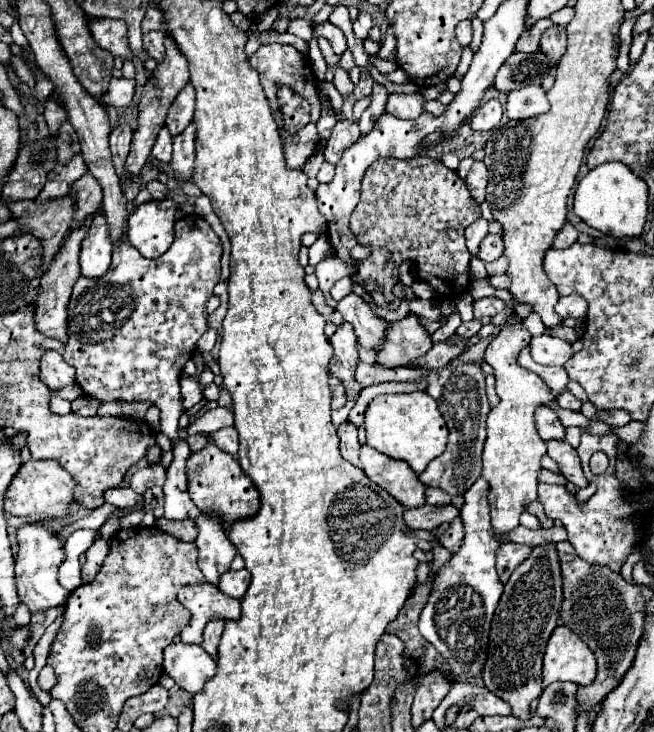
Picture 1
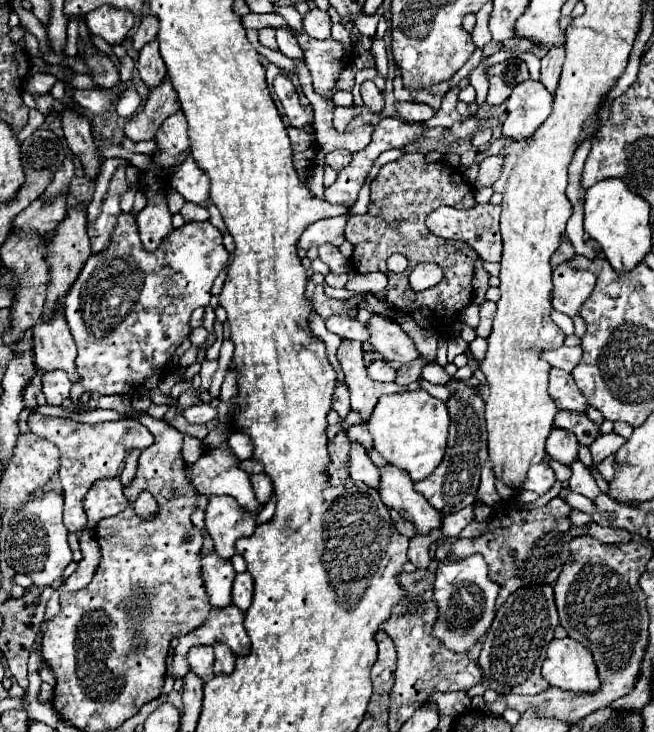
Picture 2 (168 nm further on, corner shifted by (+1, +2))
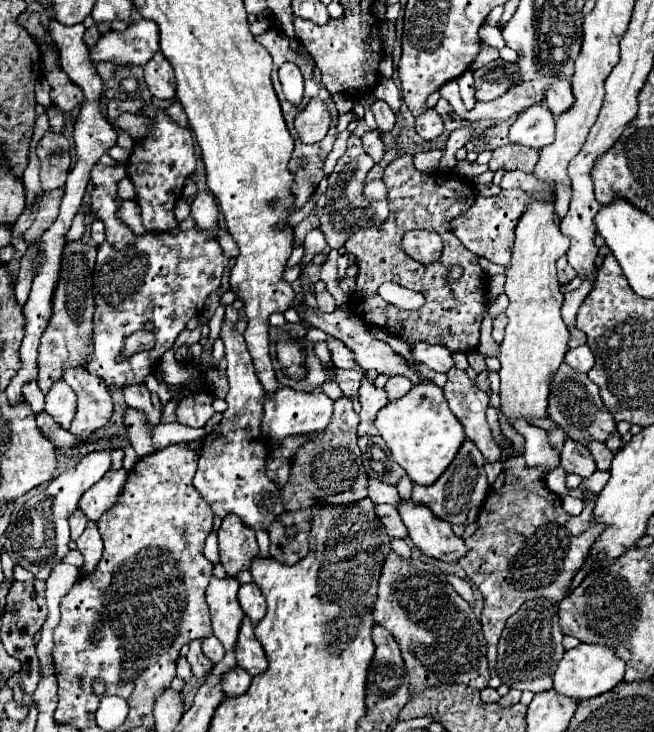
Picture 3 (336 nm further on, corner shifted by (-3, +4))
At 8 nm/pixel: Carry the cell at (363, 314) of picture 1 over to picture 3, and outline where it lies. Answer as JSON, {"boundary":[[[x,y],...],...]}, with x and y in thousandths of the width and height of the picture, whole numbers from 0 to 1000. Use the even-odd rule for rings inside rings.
{"boundary":[[[633,470],[630,473],[630,486],[639,492],[639,495],[648,495],[654,503],[667,505],[667,508],[676,508],[682,511],[685,503],[694,500],[694,492],[691,492],[691,481],[679,473],[661,473],[661,470]]]}

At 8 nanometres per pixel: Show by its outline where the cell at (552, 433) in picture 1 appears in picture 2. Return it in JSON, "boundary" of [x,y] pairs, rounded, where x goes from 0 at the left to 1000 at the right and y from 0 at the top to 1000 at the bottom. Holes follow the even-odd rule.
{"boundary":[[[844,587],[835,601],[835,617],[859,634],[875,634],[884,626],[881,596],[872,587]]]}

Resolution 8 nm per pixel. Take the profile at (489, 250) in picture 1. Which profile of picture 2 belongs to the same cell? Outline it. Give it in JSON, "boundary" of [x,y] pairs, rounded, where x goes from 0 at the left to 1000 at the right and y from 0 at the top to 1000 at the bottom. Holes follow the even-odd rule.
{"boundary":[[[728,279],[719,287],[700,287],[700,284],[670,284],[651,298],[651,309],[661,320],[676,322],[679,327],[709,328],[716,331],[737,355],[743,358],[765,358],[768,350],[768,328],[765,328],[765,311],[761,311],[761,298],[765,298],[765,281],[752,279]]]}

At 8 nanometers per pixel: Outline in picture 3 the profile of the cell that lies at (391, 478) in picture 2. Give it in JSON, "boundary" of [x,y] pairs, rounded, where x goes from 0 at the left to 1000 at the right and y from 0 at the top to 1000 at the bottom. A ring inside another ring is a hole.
{"boundary":[[[612,686],[609,699],[624,721],[627,738],[651,760],[697,770],[716,757],[709,738],[691,727],[691,719],[685,713],[670,710],[657,694],[636,691],[630,686]]]}

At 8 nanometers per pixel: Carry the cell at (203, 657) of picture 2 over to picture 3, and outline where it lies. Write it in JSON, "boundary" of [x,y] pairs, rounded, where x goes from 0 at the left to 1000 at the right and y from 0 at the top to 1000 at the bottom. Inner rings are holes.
{"boundary":[[[318,869],[318,872],[312,872],[312,877],[309,877],[309,888],[312,888],[312,893],[318,896],[318,902],[321,904],[336,904],[339,899],[343,899],[343,883],[336,880],[336,874],[330,874],[330,869]]]}

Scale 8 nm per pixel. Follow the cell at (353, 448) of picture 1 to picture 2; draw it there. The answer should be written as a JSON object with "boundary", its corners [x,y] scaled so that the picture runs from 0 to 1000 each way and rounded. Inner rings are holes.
{"boundary":[[[535,604],[535,642],[532,645],[535,645],[538,656],[550,656],[560,664],[578,667],[581,645],[569,634],[569,628],[563,626],[560,615],[547,604]]]}

